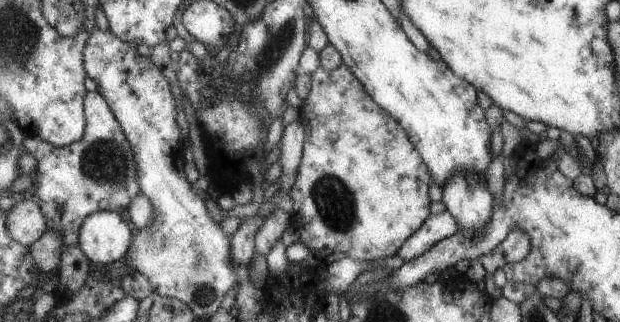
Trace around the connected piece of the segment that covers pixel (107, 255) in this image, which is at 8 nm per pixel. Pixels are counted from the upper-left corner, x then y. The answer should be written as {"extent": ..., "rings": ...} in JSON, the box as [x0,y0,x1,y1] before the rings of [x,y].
{"extent":[79,210,132,265],"rings":[[[100,210],[90,214],[81,229],[79,247],[94,265],[110,265],[126,257],[132,231],[125,214]]]}

